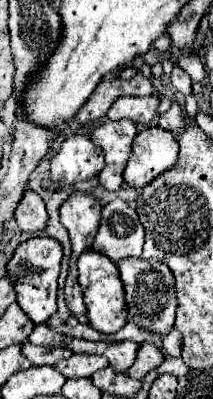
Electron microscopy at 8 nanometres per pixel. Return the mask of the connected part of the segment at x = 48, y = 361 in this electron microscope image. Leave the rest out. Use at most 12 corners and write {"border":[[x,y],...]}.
{"border":[[32,345],[22,347],[32,365],[56,365],[68,357],[66,349]]}

